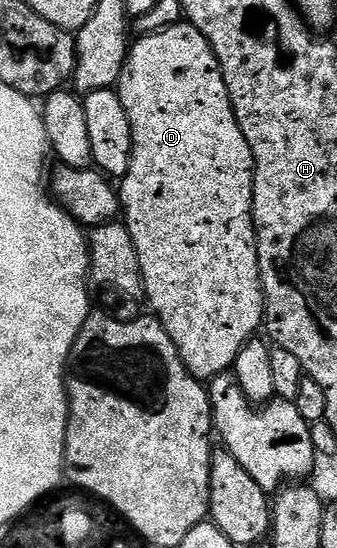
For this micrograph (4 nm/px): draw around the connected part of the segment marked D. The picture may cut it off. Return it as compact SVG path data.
M183 23L161 29L158 33L145 34L133 42L126 54L124 71L120 75L116 92L124 111L128 111L128 123L132 131L132 155L126 176L120 181L120 205L124 210L124 223L136 243L136 255L142 264L142 282L146 297L158 322L173 337L176 351L182 354L184 367L193 377L209 379L231 368L238 352L246 346L247 340L255 336L254 329L264 325L264 298L260 267L256 264L256 242L254 240L254 152L246 145L244 131L238 129L238 120L230 107L230 96L222 84L222 74L216 71L214 53L210 50L204 35L198 33L195 25Z

